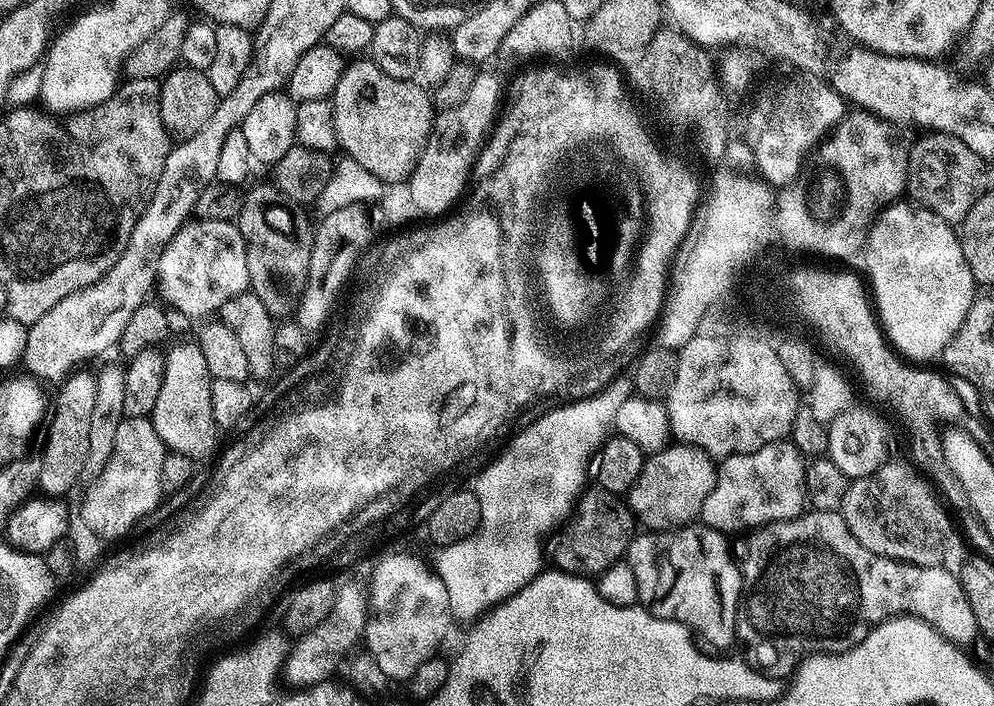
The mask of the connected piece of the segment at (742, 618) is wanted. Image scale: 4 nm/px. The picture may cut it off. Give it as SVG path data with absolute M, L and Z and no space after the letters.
M805 510L799 516L789 520L779 520L773 524L765 524L763 528L749 531L747 535L737 540L740 541L737 544L735 541L734 555L737 564L740 566L740 576L744 580L744 588L747 589L747 592L740 601L740 609L736 615L736 634L739 643L741 645L744 643L744 648L748 651L746 653L748 663L754 668L759 668L761 672L765 672L768 676L788 678L795 673L798 662L804 660L805 657L814 656L822 652L848 652L854 645L860 644L868 637L869 626L883 624L885 620L890 620L897 616L914 616L917 620L925 620L939 636L945 636L951 644L957 646L969 646L968 644L978 640L978 629L974 622L974 610L970 610L970 602L966 598L964 587L960 584L960 577L953 569L951 572L948 566L938 564L934 566L914 566L901 560L886 558L882 554L874 554L874 550L866 550L866 546L862 546L858 542L858 538L854 538L854 534L850 534L844 517L839 512Z

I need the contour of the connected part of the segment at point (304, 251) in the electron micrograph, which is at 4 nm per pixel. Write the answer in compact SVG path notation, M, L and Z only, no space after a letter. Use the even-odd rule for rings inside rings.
M268 182L250 189L249 192L245 191L243 198L244 205L240 207L238 227L244 239L250 290L257 298L262 298L262 306L266 306L266 310L273 318L286 318L286 310L290 310L288 300L292 298L292 290L294 290L294 294L298 294L296 290L304 290L304 286L298 286L298 282L302 282L302 278L298 278L298 276L308 274L308 272L302 272L302 270L306 270L306 266L310 266L310 250L312 249L312 237L314 235L313 221L308 221L308 216L304 213L307 211L301 205L292 203ZM276 274L282 274L282 278L286 278L286 290L288 292L282 292L282 296L276 296L274 288L272 288Z

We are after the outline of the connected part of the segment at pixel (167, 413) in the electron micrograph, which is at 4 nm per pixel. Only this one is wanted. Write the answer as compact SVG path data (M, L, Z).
M199 343L176 344L172 349L167 349L162 386L158 390L158 402L154 402L150 419L165 449L183 456L189 462L204 460L212 455L215 457L218 452L218 429L214 422L214 410L210 406L212 381Z

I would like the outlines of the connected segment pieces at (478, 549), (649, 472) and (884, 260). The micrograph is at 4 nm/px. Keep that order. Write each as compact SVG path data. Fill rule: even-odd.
M626 378L616 380L613 384L608 382L593 392L596 393L585 400L552 408L533 424L526 425L509 442L508 449L493 464L488 464L481 470L474 485L480 503L480 525L476 527L476 533L456 544L441 547L437 551L440 553L436 556L436 564L434 563L434 571L442 578L442 586L446 586L446 598L450 598L453 621L479 620L503 600L509 600L511 596L518 594L518 590L525 588L545 567L546 538L551 537L571 517L577 500L589 483L590 465L613 431L618 406L622 406L622 402L633 395L633 381Z
M673 442L660 452L651 453L645 459L642 474L638 474L638 482L634 482L634 486L626 494L626 503L631 508L633 516L645 529L667 532L670 528L682 528L699 517L702 502L706 502L706 494L714 490L717 467L717 461L706 455L701 448L695 448L693 444Z
M912 202L904 203L887 205L868 229L866 253L868 252L869 277L867 276L867 279L870 281L874 308L878 313L883 333L887 337L887 343L901 357L909 361L926 362L922 360L928 360L931 356L939 357L950 342L950 338L954 338L958 326L962 326L962 318L966 318L972 301L978 295L978 285L970 274L970 266L966 266L957 229L942 218L938 218L938 214L930 210Z

